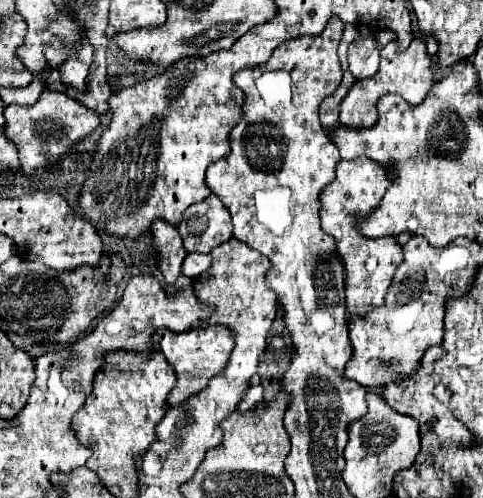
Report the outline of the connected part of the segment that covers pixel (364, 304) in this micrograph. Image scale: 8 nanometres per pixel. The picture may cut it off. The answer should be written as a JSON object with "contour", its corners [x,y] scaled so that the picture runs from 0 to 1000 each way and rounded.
{"contour":[[[754,315],[754,327],[737,327],[745,319],[733,319],[720,327],[700,327],[696,333],[696,357],[692,365],[683,365],[679,373],[671,373],[671,382],[663,386],[663,450],[667,450],[667,462],[683,474],[696,478],[700,486],[700,510],[712,526],[712,546],[716,546],[716,627],[720,627],[720,639],[754,639],[770,618],[783,618],[783,614],[795,614],[795,598],[799,598],[799,586],[812,570],[812,554],[820,546],[820,538],[832,530],[836,522],[836,506],[832,506],[832,494],[820,486],[816,474],[795,474],[795,478],[754,478],[741,462],[737,462],[737,446],[762,430],[770,430],[795,386],[803,382],[803,373],[820,361],[812,337],[795,337],[787,329],[778,329],[764,317]]]}

